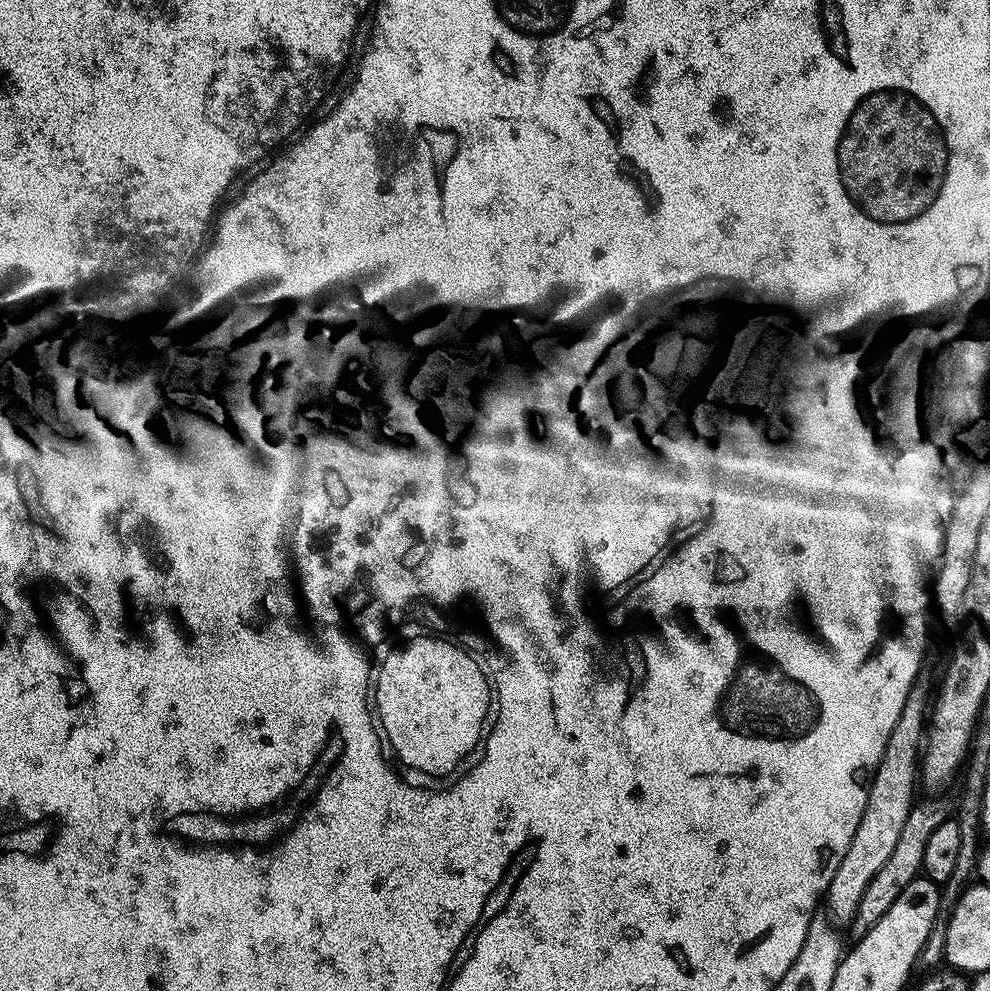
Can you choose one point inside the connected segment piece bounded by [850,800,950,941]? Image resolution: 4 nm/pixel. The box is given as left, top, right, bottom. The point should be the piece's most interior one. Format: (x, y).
(904, 866)

